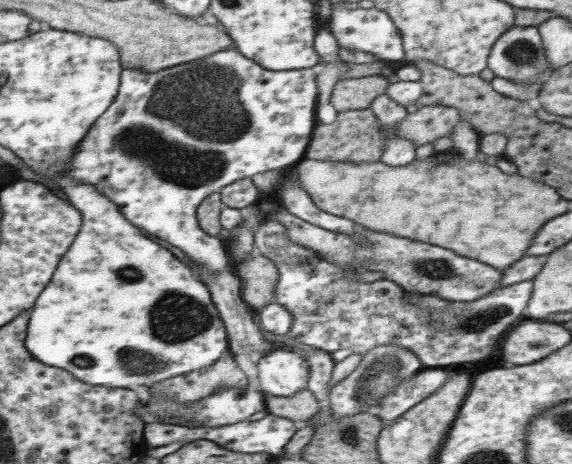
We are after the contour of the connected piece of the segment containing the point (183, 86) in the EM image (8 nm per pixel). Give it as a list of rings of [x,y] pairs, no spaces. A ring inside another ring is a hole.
[[[231,49],[221,50],[205,61],[187,63],[187,67],[176,66],[155,73],[139,69],[124,71],[115,105],[107,109],[107,117],[97,120],[90,135],[67,162],[71,177],[79,183],[95,185],[99,193],[109,197],[135,225],[178,247],[185,256],[207,267],[211,273],[221,273],[231,267],[230,257],[225,241],[209,235],[201,227],[199,207],[209,195],[221,192],[234,181],[297,163],[313,129],[313,107],[317,97],[315,85],[318,83],[313,83],[313,79],[318,75],[311,69],[273,73],[257,67]],[[253,79],[261,79],[261,97],[253,91]],[[259,107],[267,109],[267,123],[259,119]]]

